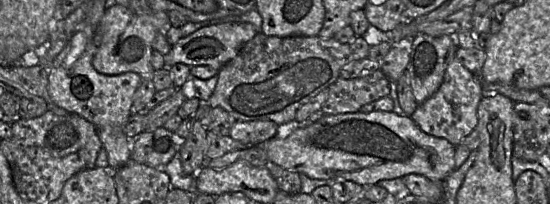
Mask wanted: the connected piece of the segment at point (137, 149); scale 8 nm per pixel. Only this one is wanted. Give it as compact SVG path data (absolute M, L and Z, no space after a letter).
M163 127L144 131L132 139L131 159L159 171L175 156L185 139Z

